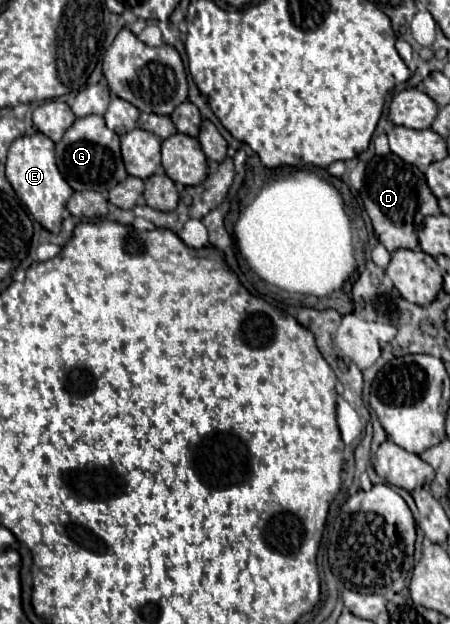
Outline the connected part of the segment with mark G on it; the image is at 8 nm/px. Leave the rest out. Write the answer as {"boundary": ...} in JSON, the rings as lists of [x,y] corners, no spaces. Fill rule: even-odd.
{"boundary":[[[84,116],[74,120],[64,138],[56,144],[56,164],[72,190],[96,190],[106,194],[114,184],[128,176],[120,156],[118,134],[104,124],[102,116]]]}

